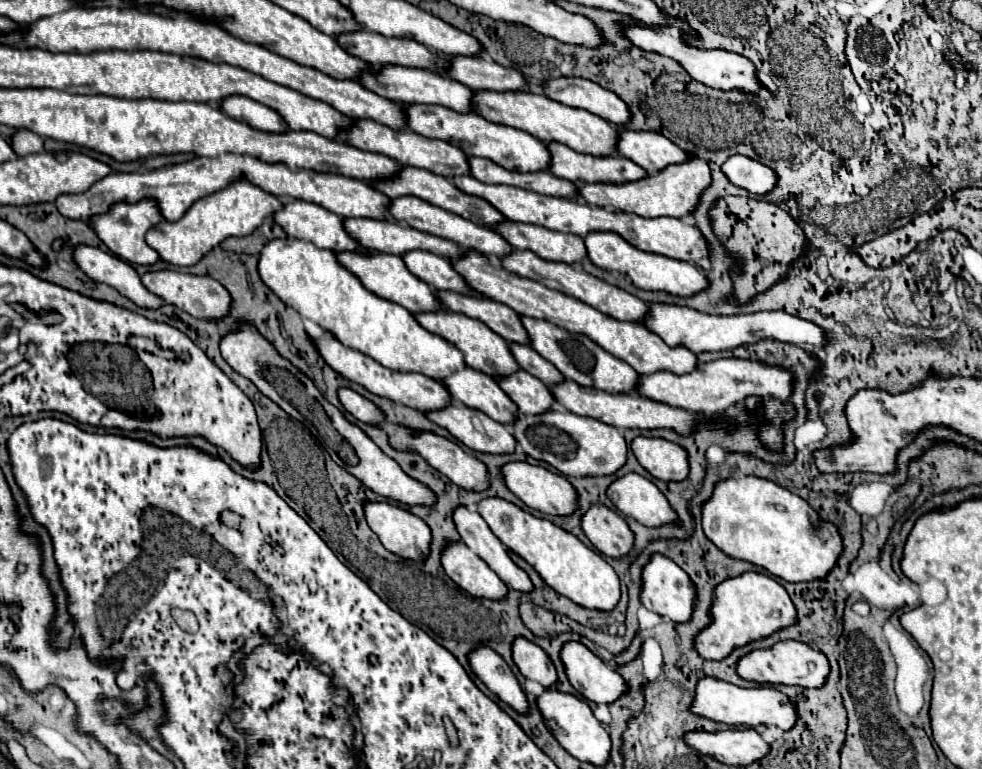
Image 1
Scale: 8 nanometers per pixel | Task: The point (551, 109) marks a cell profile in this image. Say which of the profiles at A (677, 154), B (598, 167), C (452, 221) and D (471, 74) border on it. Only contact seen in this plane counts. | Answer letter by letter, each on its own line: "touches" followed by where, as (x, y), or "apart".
A: touches (616, 142)
B: touches (579, 151)
C: apart
D: touches (501, 91)

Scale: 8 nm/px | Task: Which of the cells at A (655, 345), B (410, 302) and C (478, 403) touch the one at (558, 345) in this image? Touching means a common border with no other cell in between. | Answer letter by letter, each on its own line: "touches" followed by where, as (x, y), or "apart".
A: touches (584, 335)
B: apart
C: apart

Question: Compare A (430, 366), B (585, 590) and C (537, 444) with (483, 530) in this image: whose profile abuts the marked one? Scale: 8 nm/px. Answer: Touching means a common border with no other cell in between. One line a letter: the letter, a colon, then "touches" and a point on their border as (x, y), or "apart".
A: apart
B: touches (491, 529)
C: apart

